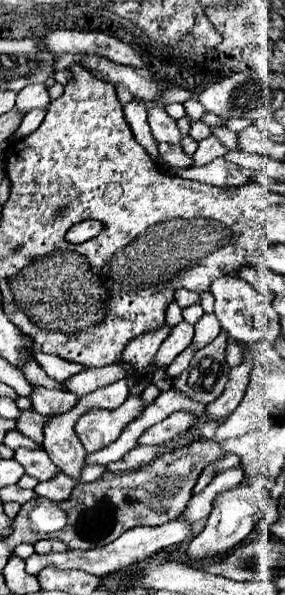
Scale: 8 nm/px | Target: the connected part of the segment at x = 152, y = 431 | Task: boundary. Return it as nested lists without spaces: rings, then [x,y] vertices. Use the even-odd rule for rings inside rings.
[[[179,410],[179,412],[173,412],[171,416],[167,416],[165,420],[157,422],[155,426],[151,426],[149,430],[143,432],[143,436],[137,440],[139,444],[161,444],[165,440],[171,440],[179,434],[183,434],[195,420],[195,412],[185,412],[185,410]]]

